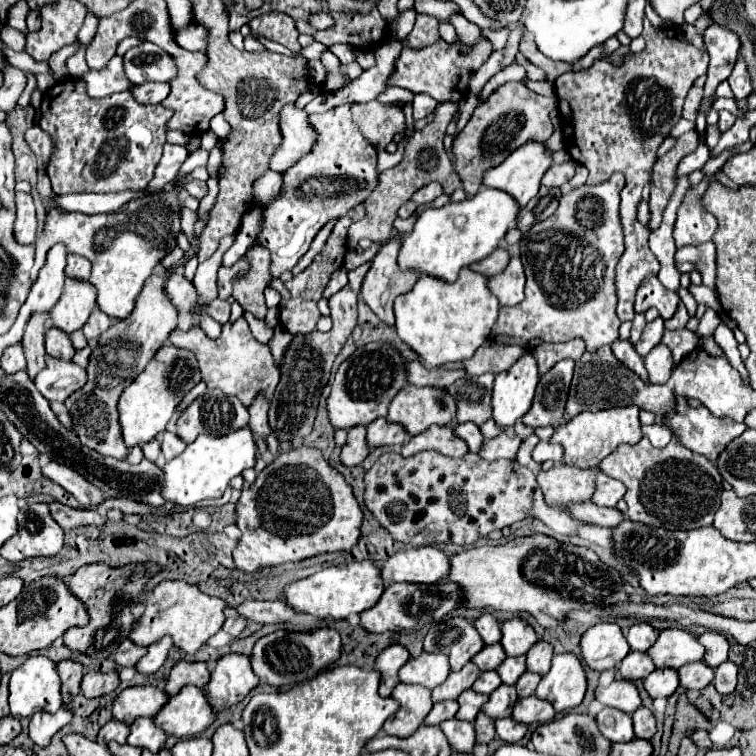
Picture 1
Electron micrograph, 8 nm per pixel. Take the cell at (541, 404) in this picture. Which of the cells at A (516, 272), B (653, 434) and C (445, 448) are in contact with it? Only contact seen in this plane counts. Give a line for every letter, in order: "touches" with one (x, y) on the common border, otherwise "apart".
A: apart
B: apart
C: apart

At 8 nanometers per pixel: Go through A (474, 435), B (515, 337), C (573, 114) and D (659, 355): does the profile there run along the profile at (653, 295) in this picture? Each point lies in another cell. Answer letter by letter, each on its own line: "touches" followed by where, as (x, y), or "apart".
A: apart
B: apart
C: touches (637, 291)
D: apart

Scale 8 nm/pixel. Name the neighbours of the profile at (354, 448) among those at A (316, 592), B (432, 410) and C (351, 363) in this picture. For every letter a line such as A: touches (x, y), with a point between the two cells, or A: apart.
A: apart
B: apart
C: touches (357, 425)

